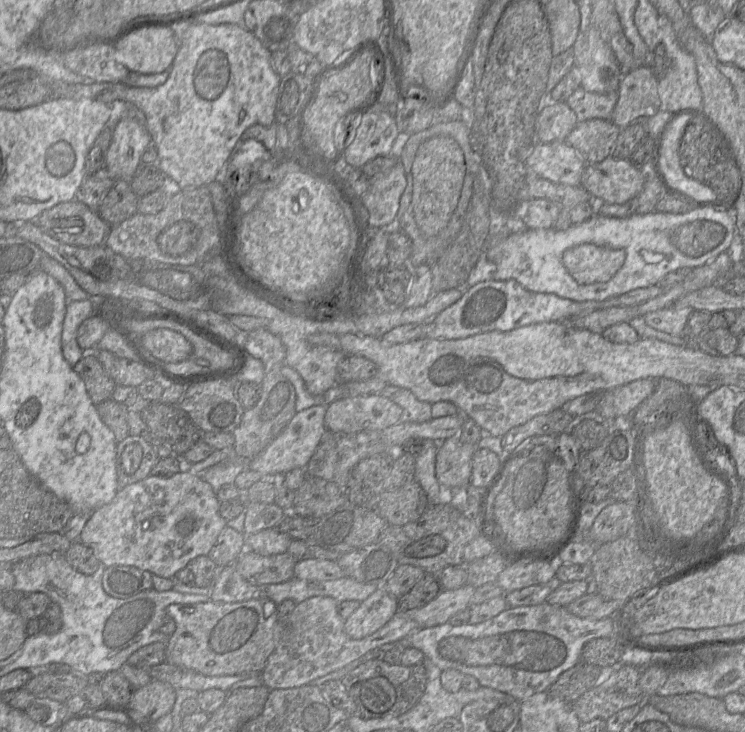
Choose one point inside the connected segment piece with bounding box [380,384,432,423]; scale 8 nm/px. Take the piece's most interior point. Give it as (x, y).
(413, 410)

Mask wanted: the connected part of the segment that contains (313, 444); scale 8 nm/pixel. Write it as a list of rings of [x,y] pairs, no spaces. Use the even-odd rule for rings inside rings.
[[[325,404],[313,405],[296,412],[287,426],[268,446],[248,461],[248,469],[259,472],[264,477],[272,477],[276,474],[285,474],[295,468],[305,468],[327,430],[324,424],[325,413]]]

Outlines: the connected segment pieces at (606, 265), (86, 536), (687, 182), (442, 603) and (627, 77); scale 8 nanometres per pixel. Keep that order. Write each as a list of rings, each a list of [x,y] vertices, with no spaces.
[[[581,243],[566,249],[562,263],[579,284],[610,280],[625,261],[623,249]]]
[[[186,467],[179,473],[169,477],[162,478],[154,475],[149,475],[144,480],[130,484],[120,489],[114,499],[106,504],[94,510],[79,537],[84,545],[89,546],[94,551],[95,556],[101,562],[102,567],[109,566],[133,566],[142,570],[149,571],[153,575],[157,575],[163,578],[173,578],[176,573],[183,569],[191,560],[199,557],[209,555],[210,550],[214,546],[217,537],[221,531],[227,526],[227,521],[220,515],[219,506],[220,502],[216,492],[212,486],[202,479],[198,474],[192,473]]]
[[[674,112],[661,132],[656,145],[656,152],[652,160],[652,164],[656,167],[661,179],[669,185],[672,189],[682,191],[690,197],[697,200],[713,200],[716,194],[704,183],[697,181],[685,175],[679,162],[679,138],[683,139],[688,130],[684,131],[684,126],[689,122],[696,123],[696,119],[692,113],[688,112]]]
[[[465,584],[454,590],[443,589],[426,605],[407,611],[419,628],[428,628],[447,623],[454,614],[469,608],[475,592],[473,586]]]
[[[641,66],[623,72],[618,87],[618,101],[610,120],[624,129],[639,116],[651,117],[660,110],[658,77],[653,69]]]

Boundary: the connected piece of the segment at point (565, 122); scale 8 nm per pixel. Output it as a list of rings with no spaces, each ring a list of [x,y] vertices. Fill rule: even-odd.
[[[547,100],[537,115],[537,142],[565,141],[577,123],[576,113],[566,102]]]

